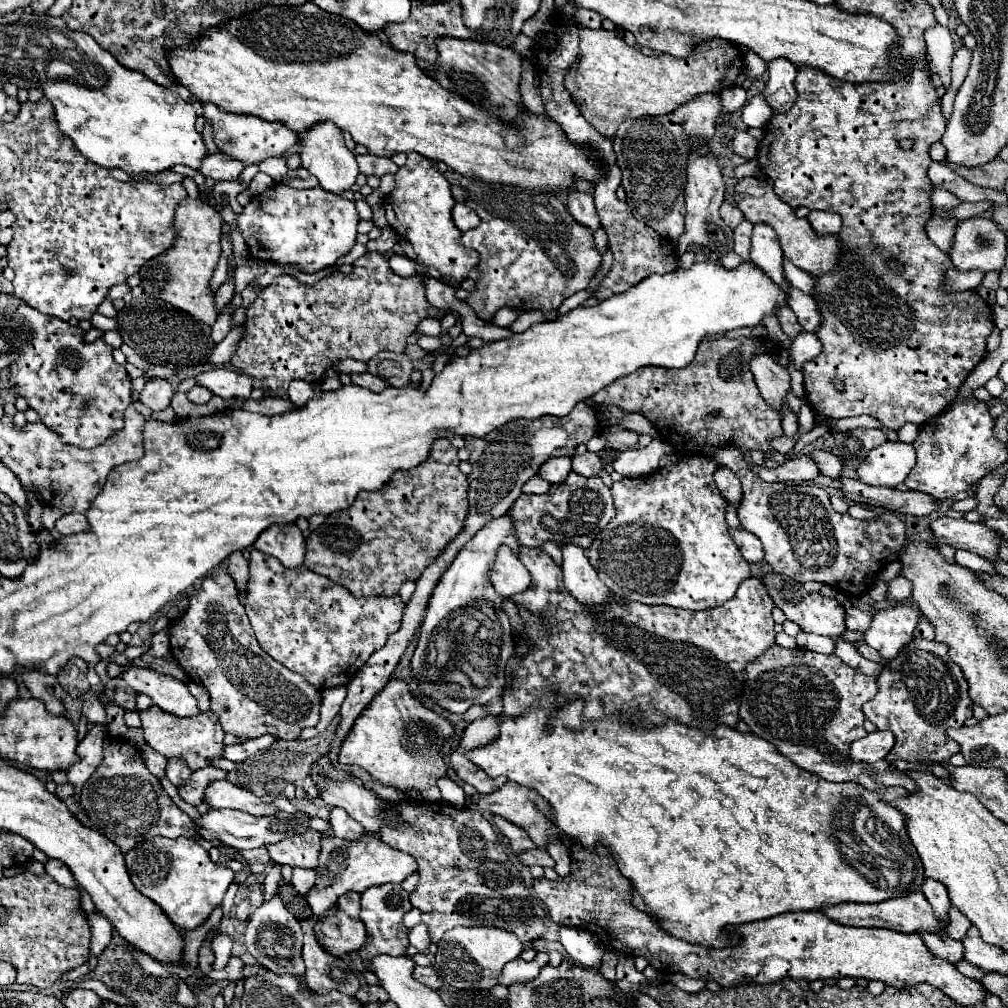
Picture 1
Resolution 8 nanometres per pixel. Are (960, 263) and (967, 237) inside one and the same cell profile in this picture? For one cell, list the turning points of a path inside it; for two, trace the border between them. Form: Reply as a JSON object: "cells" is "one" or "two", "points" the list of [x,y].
{"cells":"one","points":[[959,250]]}

